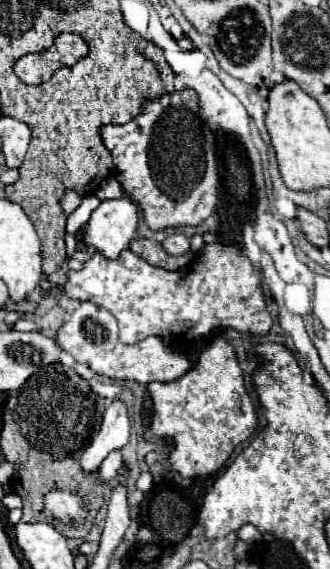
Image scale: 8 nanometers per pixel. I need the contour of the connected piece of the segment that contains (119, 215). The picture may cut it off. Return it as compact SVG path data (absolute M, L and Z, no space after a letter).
M106 199L92 211L84 229L84 241L104 257L116 259L136 237L136 227L138 207L132 199Z

